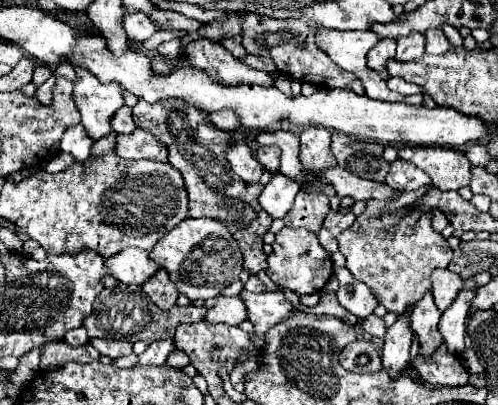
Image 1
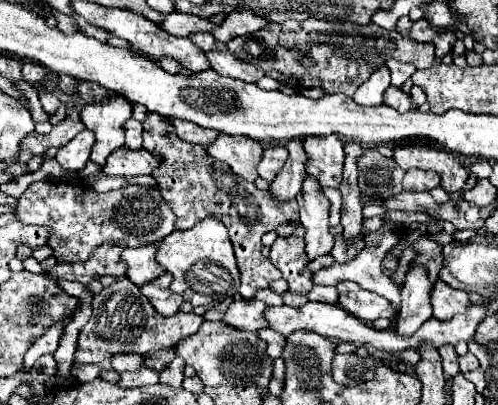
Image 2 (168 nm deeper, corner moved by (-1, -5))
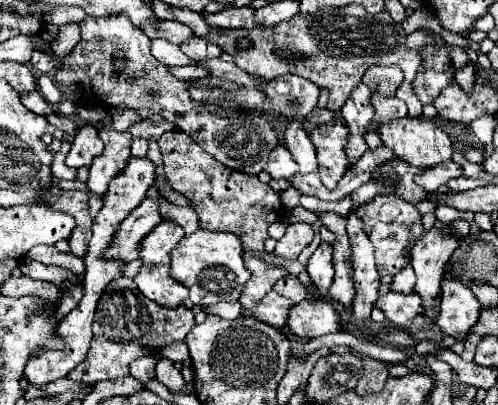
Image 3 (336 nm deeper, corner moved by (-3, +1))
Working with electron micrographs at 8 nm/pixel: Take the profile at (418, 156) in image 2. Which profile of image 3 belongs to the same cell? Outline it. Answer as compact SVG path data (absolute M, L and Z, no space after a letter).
M390 121L378 129L378 135L396 157L414 167L428 169L452 159L450 137L428 121Z

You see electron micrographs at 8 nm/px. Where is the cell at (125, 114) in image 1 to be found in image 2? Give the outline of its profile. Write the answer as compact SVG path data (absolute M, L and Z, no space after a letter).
M136 119L126 121L126 147L128 149L142 149L142 123Z

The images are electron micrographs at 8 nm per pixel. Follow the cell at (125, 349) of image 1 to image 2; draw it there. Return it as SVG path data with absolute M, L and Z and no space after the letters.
M120 353L112 357L112 367L116 371L136 371L138 367L144 365L144 357L142 355L134 355L134 353Z

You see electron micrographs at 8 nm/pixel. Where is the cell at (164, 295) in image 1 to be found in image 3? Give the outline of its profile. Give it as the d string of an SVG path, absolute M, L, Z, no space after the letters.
M142 265L134 281L144 297L162 307L178 307L188 297L188 289L170 277L170 265Z

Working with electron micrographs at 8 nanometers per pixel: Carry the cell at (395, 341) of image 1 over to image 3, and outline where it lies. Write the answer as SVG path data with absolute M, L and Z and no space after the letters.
M438 229L426 231L418 243L412 247L410 263L416 273L414 293L422 297L424 307L434 307L440 303L440 281L444 277L444 265L458 247L458 239L442 237Z

